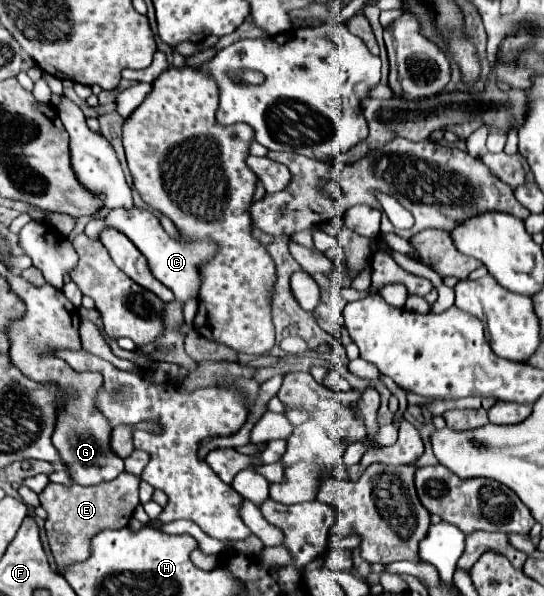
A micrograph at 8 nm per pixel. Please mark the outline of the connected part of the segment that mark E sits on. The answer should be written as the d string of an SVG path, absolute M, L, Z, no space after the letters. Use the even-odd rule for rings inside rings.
M119 474L111 482L103 482L97 486L61 486L49 484L41 494L41 506L47 510L45 530L49 536L51 552L57 560L59 572L65 572L65 566L73 562L83 562L91 556L91 538L107 528L123 528L129 524L133 510L139 504L139 478L133 474Z

